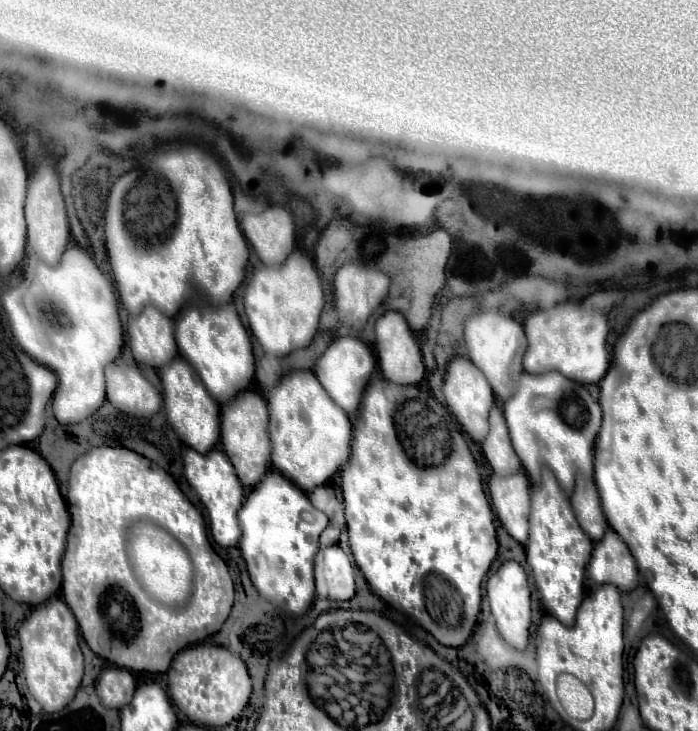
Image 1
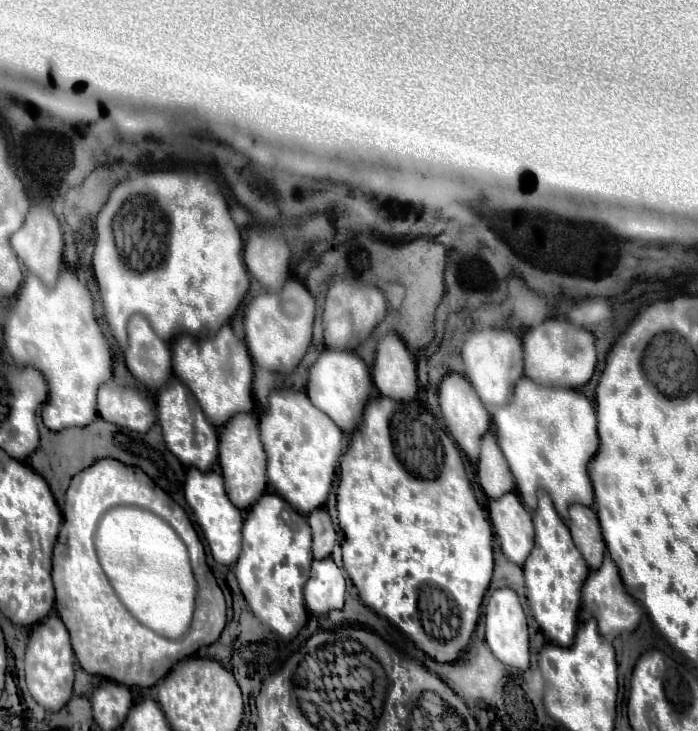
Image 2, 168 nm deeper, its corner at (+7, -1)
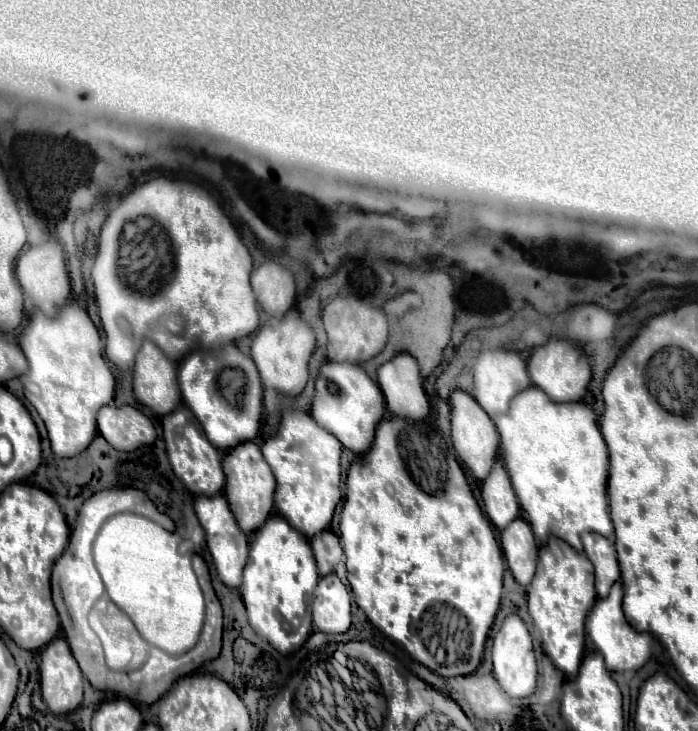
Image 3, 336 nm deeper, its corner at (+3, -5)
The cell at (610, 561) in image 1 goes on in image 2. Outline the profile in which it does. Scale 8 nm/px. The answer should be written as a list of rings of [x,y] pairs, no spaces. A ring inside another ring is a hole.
[[[610,554],[604,556],[600,568],[596,568],[588,574],[584,588],[582,588],[582,602],[590,610],[590,614],[596,618],[600,634],[604,634],[608,638],[614,638],[626,630],[628,632],[634,630],[642,618],[642,608],[636,600],[632,600],[632,596],[628,596],[628,590],[624,588],[624,582],[620,580],[618,566],[610,558]]]

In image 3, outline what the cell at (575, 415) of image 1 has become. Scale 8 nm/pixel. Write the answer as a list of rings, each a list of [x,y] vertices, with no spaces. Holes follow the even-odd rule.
[[[530,386],[512,398],[510,410],[506,414],[496,418],[496,430],[500,434],[502,460],[508,468],[520,508],[524,508],[526,520],[542,544],[554,536],[570,544],[576,552],[582,552],[582,532],[596,532],[604,538],[614,534],[606,498],[608,448],[596,424],[596,414],[590,406],[582,402],[552,402],[540,388]]]

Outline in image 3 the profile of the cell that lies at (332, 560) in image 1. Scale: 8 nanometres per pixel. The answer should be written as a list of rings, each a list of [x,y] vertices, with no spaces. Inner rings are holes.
[[[336,574],[320,578],[312,602],[314,626],[324,634],[344,634],[350,628],[350,596]]]

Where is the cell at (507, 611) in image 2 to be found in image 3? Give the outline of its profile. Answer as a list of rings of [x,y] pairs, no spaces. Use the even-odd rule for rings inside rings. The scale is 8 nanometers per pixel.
[[[508,616],[500,628],[500,632],[494,638],[492,646],[492,662],[494,662],[494,676],[502,690],[512,698],[526,698],[536,690],[536,658],[532,650],[532,638],[528,634],[526,624],[516,616]]]

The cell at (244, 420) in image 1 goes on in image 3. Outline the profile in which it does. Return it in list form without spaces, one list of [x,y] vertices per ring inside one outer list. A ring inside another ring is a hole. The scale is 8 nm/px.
[[[254,442],[240,444],[240,446],[232,448],[230,452],[226,452],[226,456],[222,460],[222,468],[224,468],[224,476],[226,476],[224,494],[226,494],[232,514],[236,516],[240,530],[256,532],[256,528],[260,528],[260,524],[264,524],[264,520],[268,520],[268,516],[272,514],[272,508],[274,508],[276,480],[272,476],[272,470],[268,468],[260,448]]]

